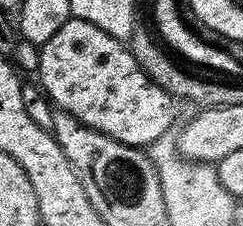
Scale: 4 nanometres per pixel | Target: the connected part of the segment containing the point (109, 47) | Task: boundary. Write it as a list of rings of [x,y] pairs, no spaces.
[[[73,17],[50,41],[39,44],[39,49],[38,83],[53,108],[65,110],[91,130],[134,148],[151,148],[169,134],[172,96],[146,77],[121,40],[110,37],[98,25],[90,25],[90,21]]]

